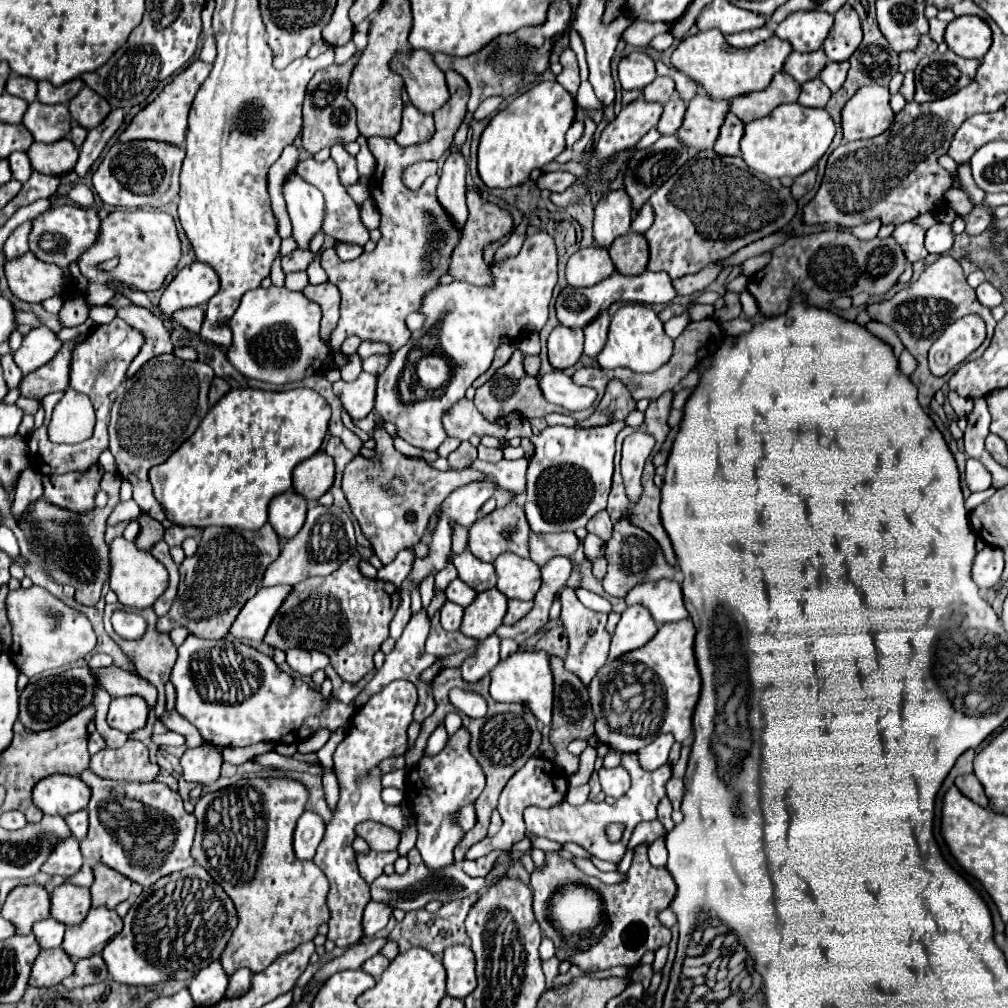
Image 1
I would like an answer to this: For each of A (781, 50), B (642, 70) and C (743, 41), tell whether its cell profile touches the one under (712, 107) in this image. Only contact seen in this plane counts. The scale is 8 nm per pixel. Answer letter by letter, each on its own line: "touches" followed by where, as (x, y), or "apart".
A: touches (715, 98)
B: apart
C: apart

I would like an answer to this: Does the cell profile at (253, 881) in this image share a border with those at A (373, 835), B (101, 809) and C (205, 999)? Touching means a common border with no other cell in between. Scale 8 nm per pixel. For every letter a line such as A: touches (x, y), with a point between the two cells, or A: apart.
A: apart
B: touches (191, 854)
C: touches (223, 968)

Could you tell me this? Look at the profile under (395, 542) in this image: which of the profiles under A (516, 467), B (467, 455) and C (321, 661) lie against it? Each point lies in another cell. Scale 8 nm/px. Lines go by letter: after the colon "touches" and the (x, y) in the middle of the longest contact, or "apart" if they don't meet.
A: touches (480, 470)
B: touches (462, 468)
C: apart

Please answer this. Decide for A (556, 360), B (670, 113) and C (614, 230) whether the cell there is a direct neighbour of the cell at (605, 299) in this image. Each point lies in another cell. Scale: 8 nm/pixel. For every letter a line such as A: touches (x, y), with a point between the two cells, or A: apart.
A: touches (570, 326)
B: apart
C: apart

